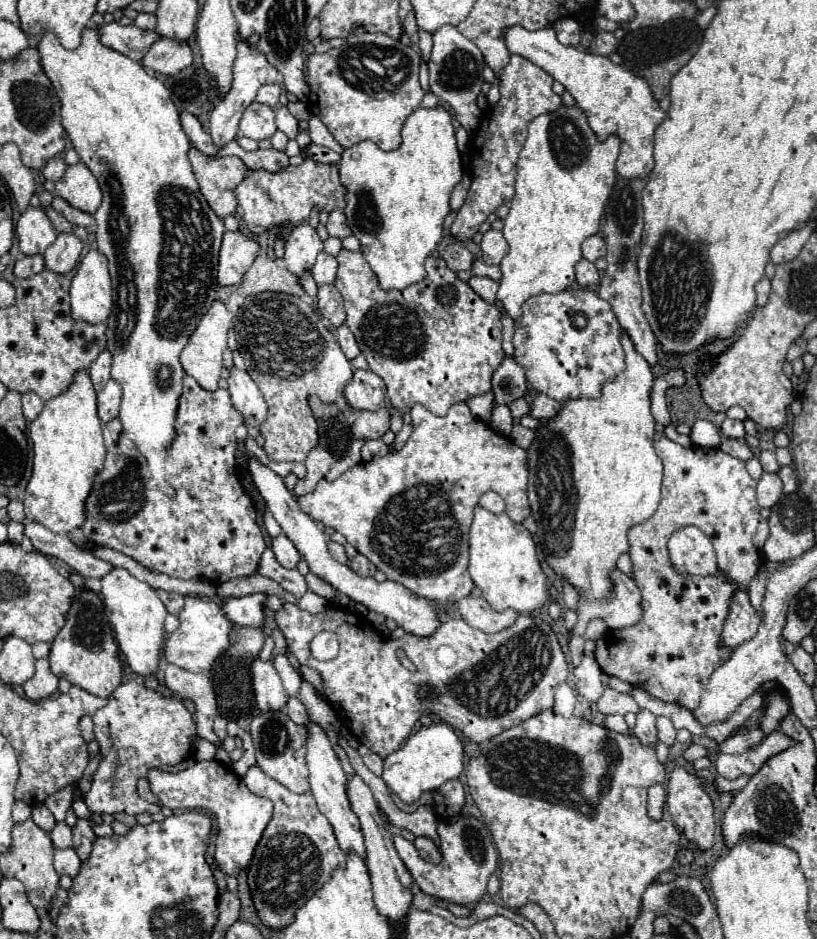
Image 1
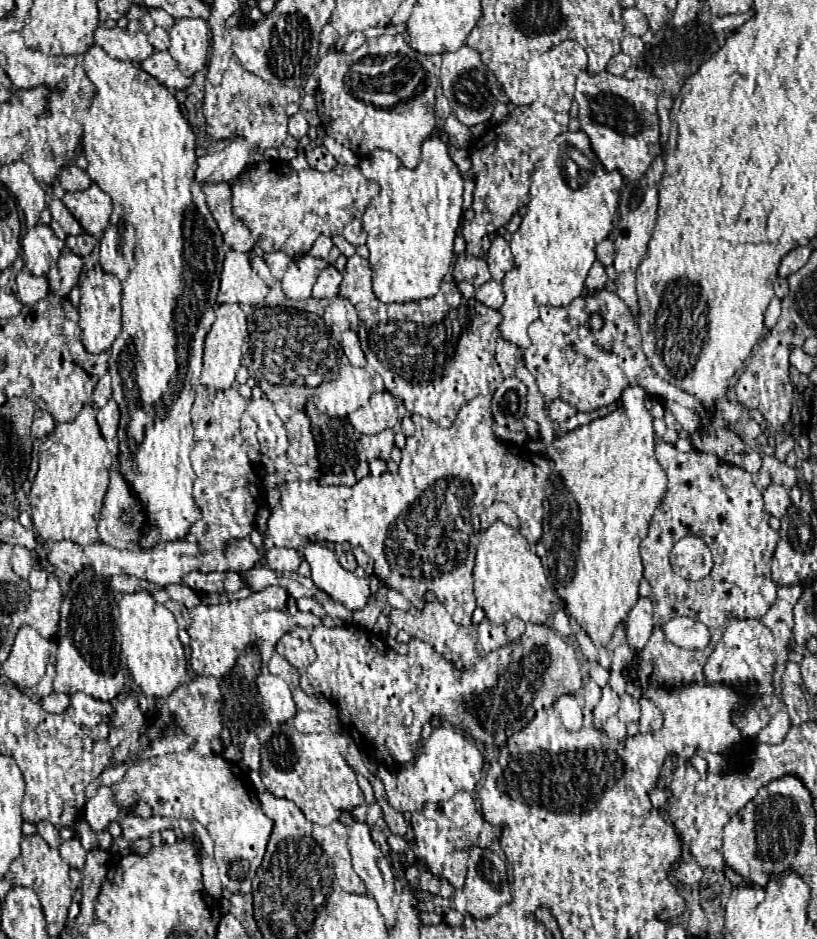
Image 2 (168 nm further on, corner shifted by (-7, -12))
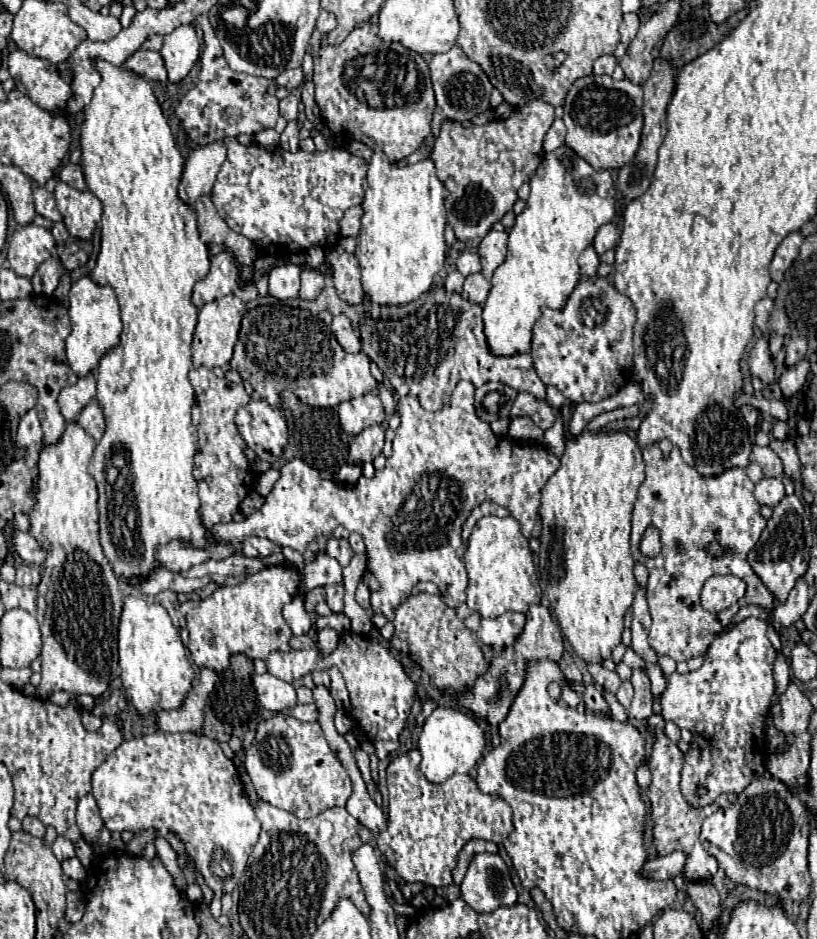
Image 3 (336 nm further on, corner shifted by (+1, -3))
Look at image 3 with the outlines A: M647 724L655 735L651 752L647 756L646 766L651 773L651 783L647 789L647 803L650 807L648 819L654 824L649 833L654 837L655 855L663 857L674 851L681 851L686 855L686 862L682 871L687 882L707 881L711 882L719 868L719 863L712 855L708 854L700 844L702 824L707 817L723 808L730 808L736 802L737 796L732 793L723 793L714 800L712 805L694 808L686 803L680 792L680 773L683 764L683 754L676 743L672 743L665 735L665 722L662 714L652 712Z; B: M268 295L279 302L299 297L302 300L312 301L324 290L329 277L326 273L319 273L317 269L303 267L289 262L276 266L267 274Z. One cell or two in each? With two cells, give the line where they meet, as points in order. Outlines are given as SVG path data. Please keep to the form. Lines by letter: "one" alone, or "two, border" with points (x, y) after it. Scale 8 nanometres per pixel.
A: one
B: two, border (304, 267), (298, 276), (300, 283), (298, 288), (299, 296)

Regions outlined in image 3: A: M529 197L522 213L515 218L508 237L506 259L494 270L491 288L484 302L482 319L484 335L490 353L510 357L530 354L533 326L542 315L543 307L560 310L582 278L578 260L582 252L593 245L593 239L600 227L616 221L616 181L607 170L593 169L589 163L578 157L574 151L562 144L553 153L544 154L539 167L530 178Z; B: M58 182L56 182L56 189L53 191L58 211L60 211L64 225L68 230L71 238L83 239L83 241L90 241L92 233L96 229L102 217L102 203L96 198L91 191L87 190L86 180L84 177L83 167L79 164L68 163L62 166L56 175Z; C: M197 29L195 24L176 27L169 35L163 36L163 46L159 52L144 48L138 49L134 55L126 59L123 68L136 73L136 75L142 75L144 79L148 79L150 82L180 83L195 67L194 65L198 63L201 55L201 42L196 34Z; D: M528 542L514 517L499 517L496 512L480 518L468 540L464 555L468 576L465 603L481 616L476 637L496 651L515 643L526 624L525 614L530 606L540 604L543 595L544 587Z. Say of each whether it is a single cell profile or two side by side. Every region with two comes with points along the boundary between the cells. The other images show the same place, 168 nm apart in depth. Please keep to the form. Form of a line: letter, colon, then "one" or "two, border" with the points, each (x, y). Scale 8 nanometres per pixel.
A: one
B: two, border (58, 178), (74, 188), (86, 190)
C: two, border (159, 52), (164, 67), (167, 81)
D: two, border (524, 614), (508, 610), (495, 617), (481, 618)

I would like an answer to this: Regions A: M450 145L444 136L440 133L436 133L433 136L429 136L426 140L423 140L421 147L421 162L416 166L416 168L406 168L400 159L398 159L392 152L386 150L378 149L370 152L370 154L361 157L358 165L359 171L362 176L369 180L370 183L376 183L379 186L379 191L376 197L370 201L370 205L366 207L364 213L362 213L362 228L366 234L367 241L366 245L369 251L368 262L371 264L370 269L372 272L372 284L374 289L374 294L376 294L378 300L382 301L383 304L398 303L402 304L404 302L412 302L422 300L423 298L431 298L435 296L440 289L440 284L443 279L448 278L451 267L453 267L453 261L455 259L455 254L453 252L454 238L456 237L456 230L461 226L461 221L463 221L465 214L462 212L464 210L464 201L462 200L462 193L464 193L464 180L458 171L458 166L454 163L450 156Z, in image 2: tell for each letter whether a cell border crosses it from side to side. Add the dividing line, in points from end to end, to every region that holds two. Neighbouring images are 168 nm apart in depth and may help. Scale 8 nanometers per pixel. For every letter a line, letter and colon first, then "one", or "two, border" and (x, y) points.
A: one

